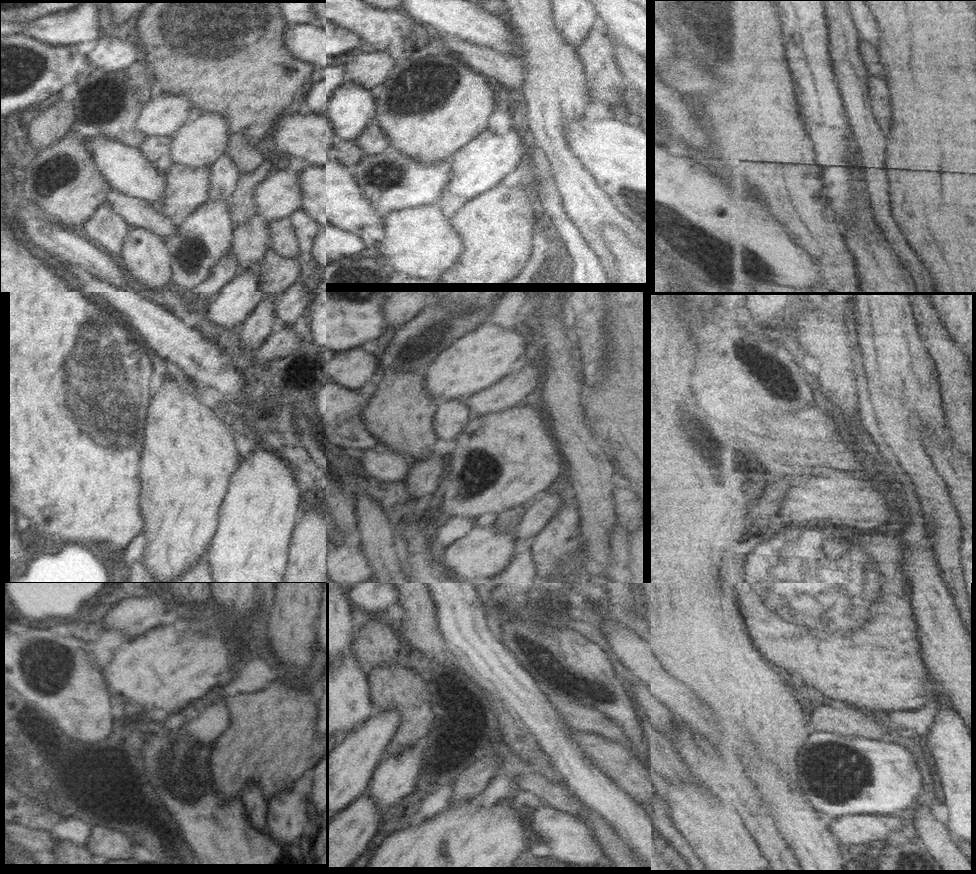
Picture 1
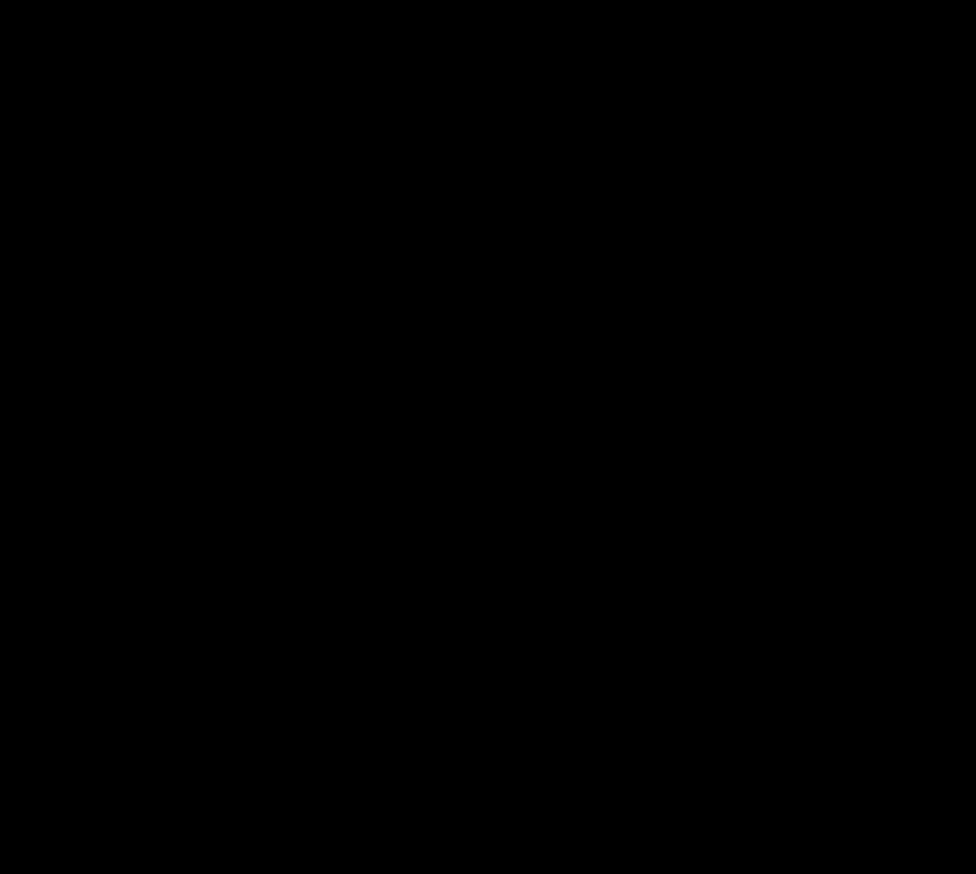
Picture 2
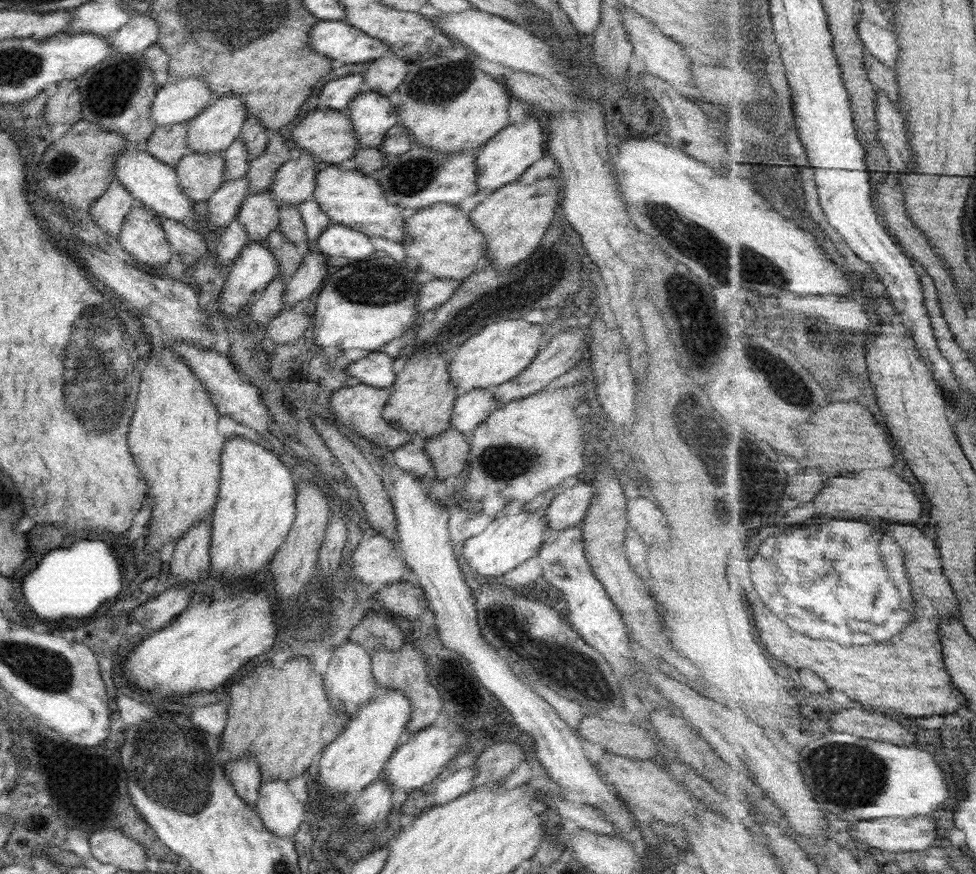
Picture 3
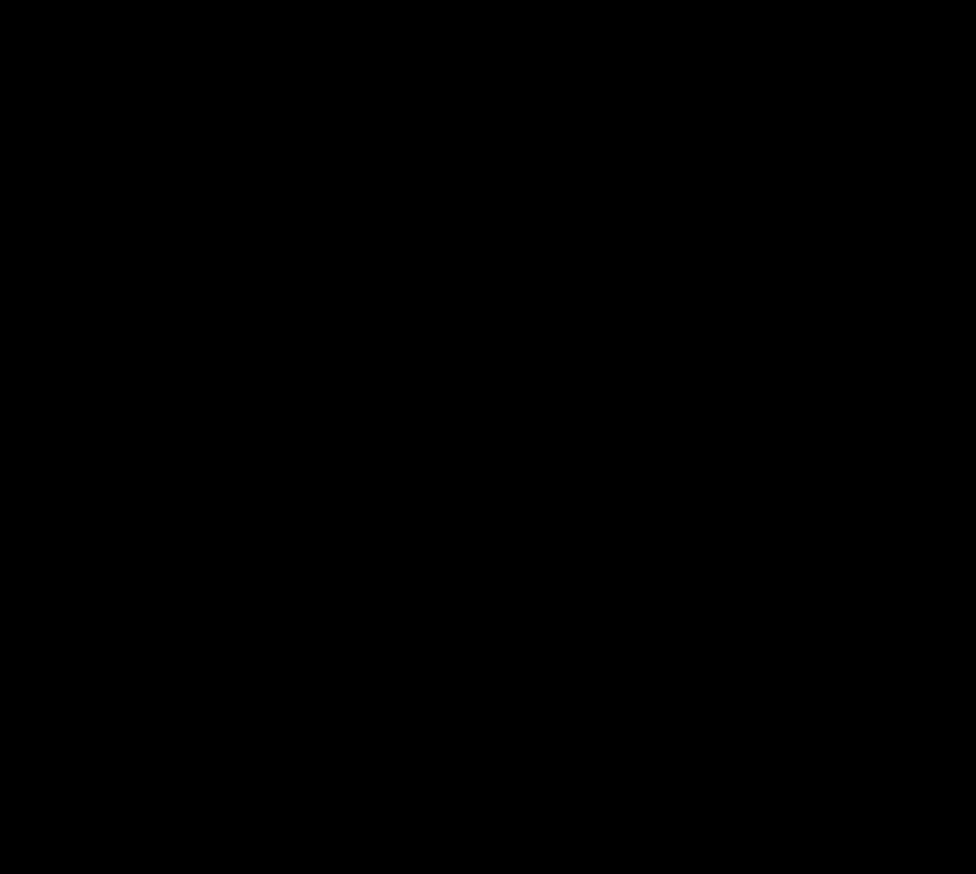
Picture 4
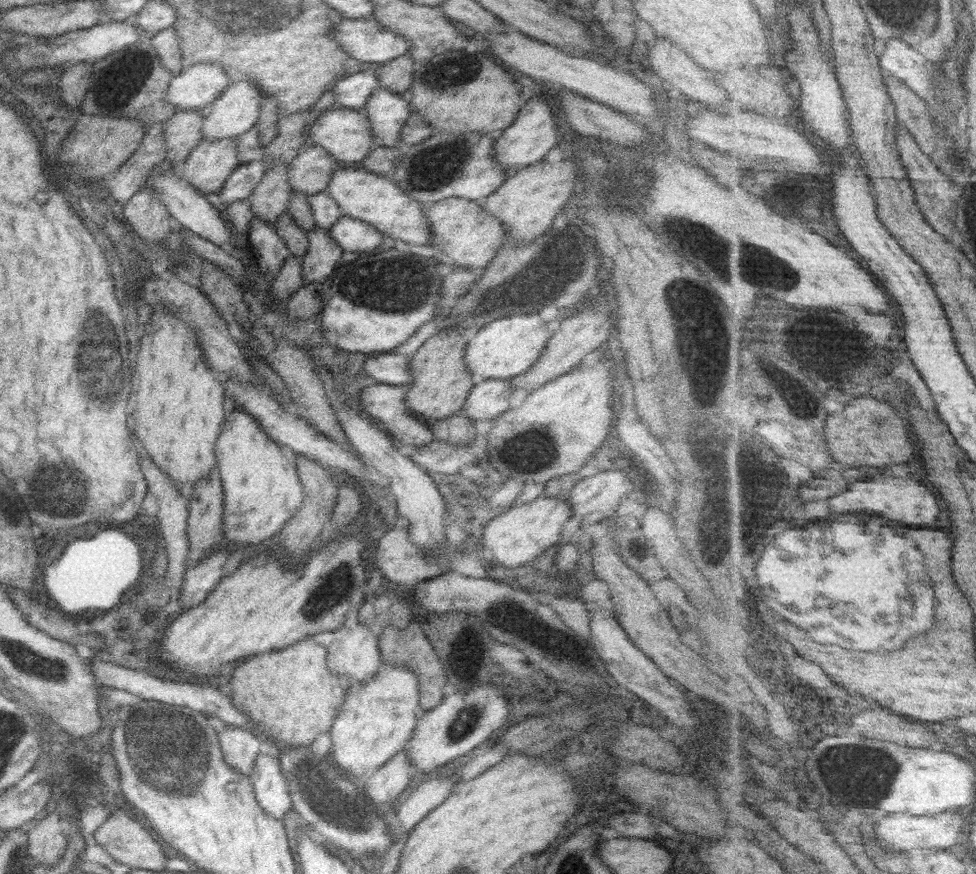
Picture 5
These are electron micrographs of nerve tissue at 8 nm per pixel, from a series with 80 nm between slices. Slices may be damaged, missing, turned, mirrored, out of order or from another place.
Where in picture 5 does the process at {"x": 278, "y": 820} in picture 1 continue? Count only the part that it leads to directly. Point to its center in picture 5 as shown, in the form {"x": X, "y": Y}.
{"x": 270, "y": 791}

